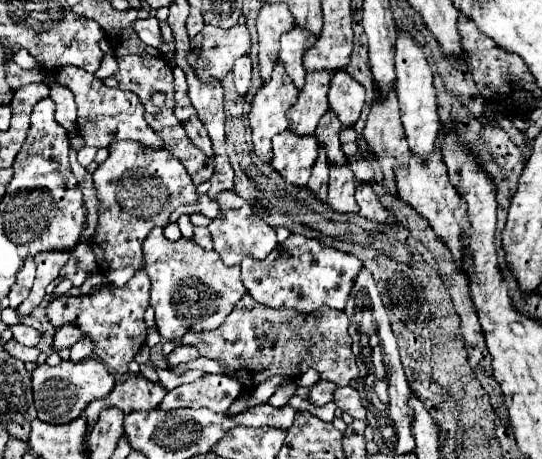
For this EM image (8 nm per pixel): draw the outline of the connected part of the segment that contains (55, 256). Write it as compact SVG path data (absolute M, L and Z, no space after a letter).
M59 249L59 251L43 251L35 255L35 263L37 263L37 277L35 283L31 287L29 297L17 307L19 315L29 315L37 305L41 305L41 301L45 299L45 289L47 285L59 277L61 267L67 263L71 249Z

